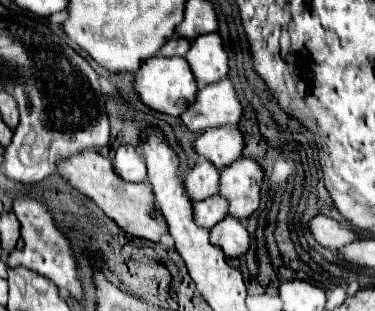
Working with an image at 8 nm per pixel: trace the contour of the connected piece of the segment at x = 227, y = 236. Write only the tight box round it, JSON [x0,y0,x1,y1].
[209,216,249,260]

